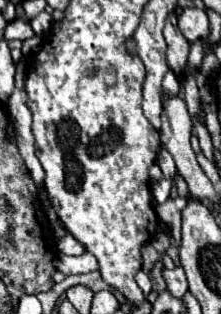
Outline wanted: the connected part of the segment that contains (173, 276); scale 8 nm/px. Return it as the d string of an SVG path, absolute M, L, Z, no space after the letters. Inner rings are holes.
M177 266L173 270L165 268L163 278L167 280L167 288L169 288L169 292L173 292L173 296L183 296L187 292L187 276L181 266Z

